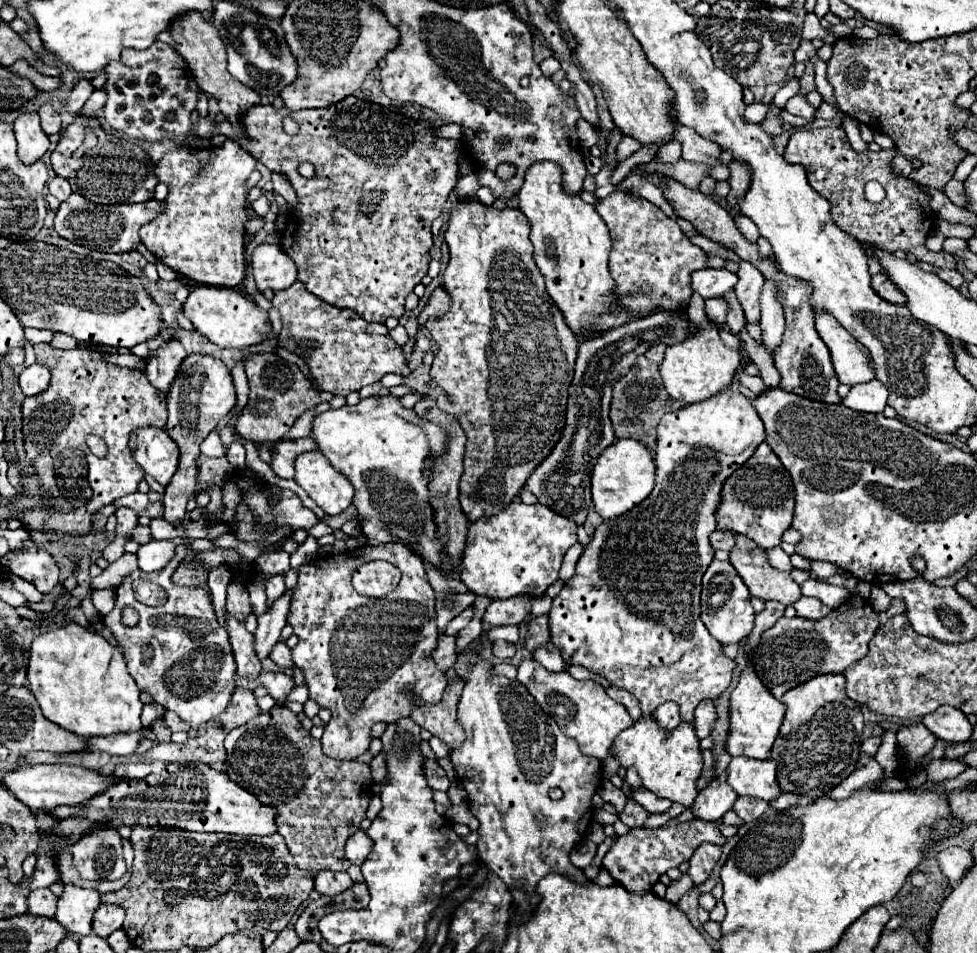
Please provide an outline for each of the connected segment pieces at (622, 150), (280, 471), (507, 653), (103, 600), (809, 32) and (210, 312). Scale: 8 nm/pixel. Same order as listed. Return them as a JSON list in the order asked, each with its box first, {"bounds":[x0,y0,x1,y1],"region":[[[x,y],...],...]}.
[{"bounds":[616,135,642,159],"region":[[[624,135],[624,137],[622,137],[622,141],[618,143],[616,151],[618,151],[618,155],[622,155],[622,157],[626,159],[626,157],[630,157],[634,151],[638,151],[640,147],[642,147],[640,143],[636,143],[632,137],[626,137],[626,135]]]},{"bounds":[270,437,316,479],"region":[[[304,437],[304,439],[288,439],[288,441],[278,441],[276,443],[276,449],[272,453],[272,463],[270,467],[274,469],[274,473],[278,477],[284,477],[284,479],[292,479],[294,477],[294,459],[304,453],[304,451],[310,451],[310,449],[316,449],[314,447],[314,441]]]},{"bounds":[492,641,516,661],"region":[[[494,641],[492,653],[494,653],[494,657],[504,661],[504,659],[510,659],[516,653],[516,647],[514,647],[514,643],[508,643],[508,641]]]},{"bounds":[90,589,114,615],"region":[[[102,589],[102,591],[90,591],[90,601],[98,609],[98,613],[106,615],[114,607],[114,591]]]},{"bounds":[802,13,836,45],"region":[[[808,13],[804,19],[804,31],[802,31],[802,41],[812,41],[812,39],[820,39],[822,43],[834,45],[836,43],[836,35],[830,33],[828,29],[824,29],[818,21],[818,17],[814,13]]]},{"bounds":[182,285,272,347],"region":[[[196,285],[186,303],[182,305],[182,313],[192,321],[198,333],[202,333],[208,341],[212,341],[218,347],[246,347],[256,345],[266,339],[266,335],[272,331],[272,325],[268,321],[268,313],[262,311],[256,303],[246,299],[240,291],[228,289],[228,287],[210,287],[210,285]]]}]

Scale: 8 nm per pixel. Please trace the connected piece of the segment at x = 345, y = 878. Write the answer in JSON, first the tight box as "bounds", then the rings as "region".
{"bounds":[316,871,352,895],"region":[[[320,871],[316,875],[316,891],[322,895],[336,895],[346,891],[352,885],[352,879],[346,871]]]}

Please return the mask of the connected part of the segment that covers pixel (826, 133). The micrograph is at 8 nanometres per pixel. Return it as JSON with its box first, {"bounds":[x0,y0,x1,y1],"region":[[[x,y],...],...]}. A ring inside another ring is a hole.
{"bounds":[784,127,956,269],"region":[[[800,127],[794,129],[784,151],[784,159],[790,163],[802,163],[808,171],[808,181],[816,193],[820,193],[832,205],[832,219],[840,229],[856,237],[858,241],[876,243],[886,251],[906,251],[918,261],[926,261],[934,267],[954,269],[956,261],[950,253],[932,253],[926,249],[924,241],[936,223],[936,217],[928,205],[928,195],[918,191],[918,187],[902,175],[894,175],[892,157],[896,149],[882,149],[880,153],[856,153],[842,127]],[[878,179],[886,189],[886,199],[878,205],[866,201],[864,185]]]}

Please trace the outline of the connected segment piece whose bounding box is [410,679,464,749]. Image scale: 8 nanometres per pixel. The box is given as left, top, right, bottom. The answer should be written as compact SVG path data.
M458 679L452 687L446 687L446 691L456 693L444 693L442 701L436 705L414 707L410 717L422 729L428 729L432 735L440 737L448 745L448 749L454 749L464 743L464 731L456 723L456 703L462 693L462 679Z

